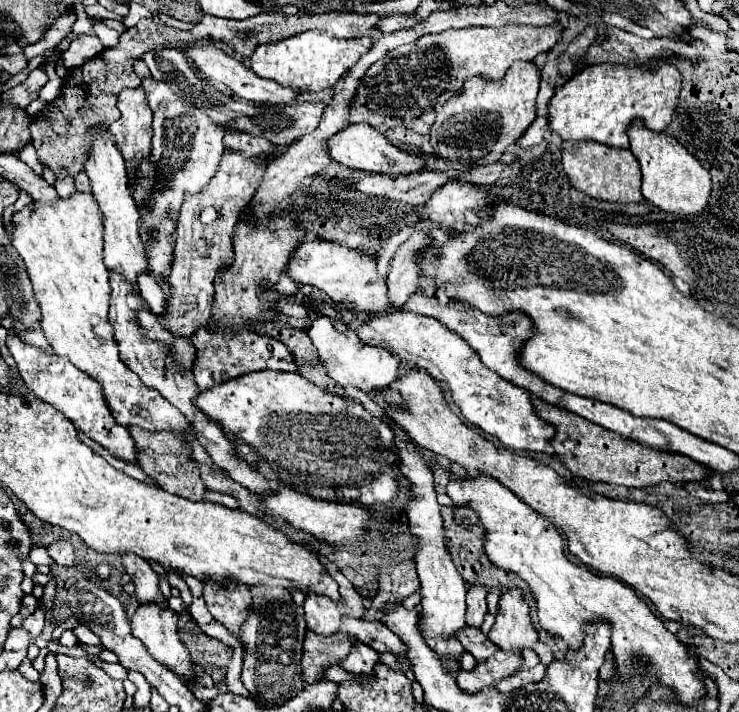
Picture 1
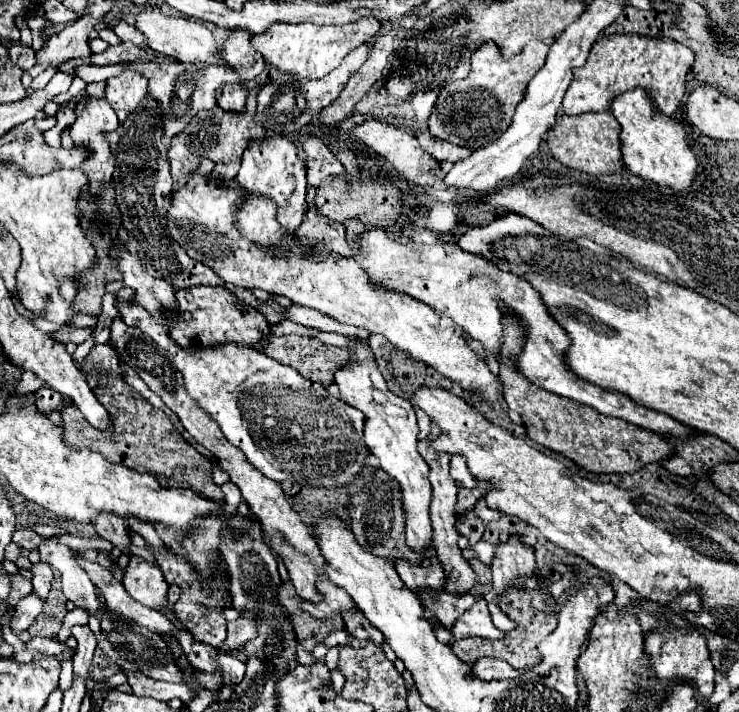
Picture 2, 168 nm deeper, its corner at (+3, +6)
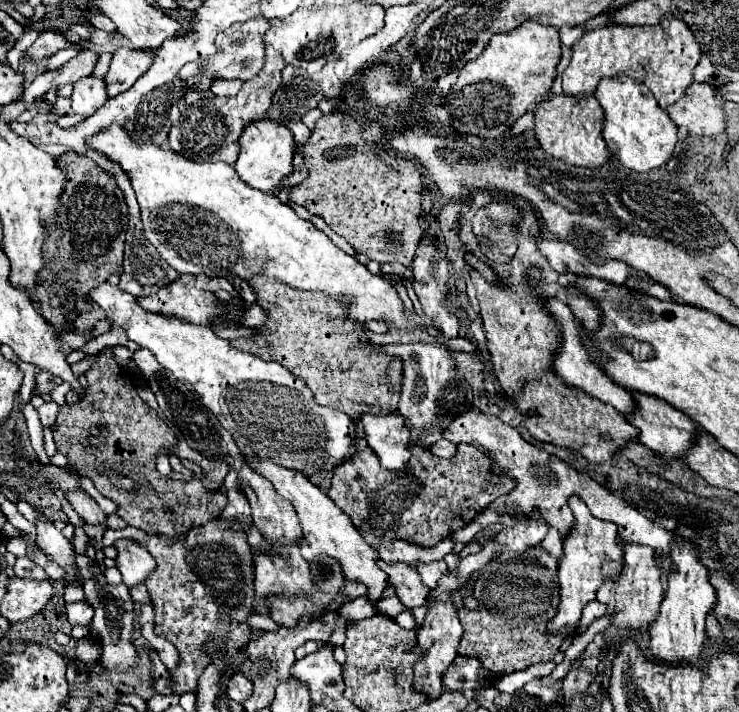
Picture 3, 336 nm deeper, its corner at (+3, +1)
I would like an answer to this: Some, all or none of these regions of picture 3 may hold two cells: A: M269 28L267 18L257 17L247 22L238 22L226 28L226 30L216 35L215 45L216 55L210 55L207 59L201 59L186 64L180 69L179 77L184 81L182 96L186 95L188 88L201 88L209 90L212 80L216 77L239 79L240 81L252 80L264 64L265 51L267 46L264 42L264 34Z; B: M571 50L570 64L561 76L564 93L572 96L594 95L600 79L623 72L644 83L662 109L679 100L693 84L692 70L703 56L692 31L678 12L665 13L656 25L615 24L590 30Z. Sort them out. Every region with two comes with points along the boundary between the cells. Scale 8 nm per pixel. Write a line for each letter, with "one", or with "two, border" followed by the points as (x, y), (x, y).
A: one
B: one

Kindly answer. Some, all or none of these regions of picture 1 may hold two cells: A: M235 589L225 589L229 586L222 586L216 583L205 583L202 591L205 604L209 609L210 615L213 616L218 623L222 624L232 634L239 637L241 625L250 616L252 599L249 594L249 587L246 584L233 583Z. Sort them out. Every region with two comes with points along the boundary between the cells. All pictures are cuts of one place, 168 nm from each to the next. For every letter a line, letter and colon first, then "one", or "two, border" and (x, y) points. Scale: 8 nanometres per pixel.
A: one

